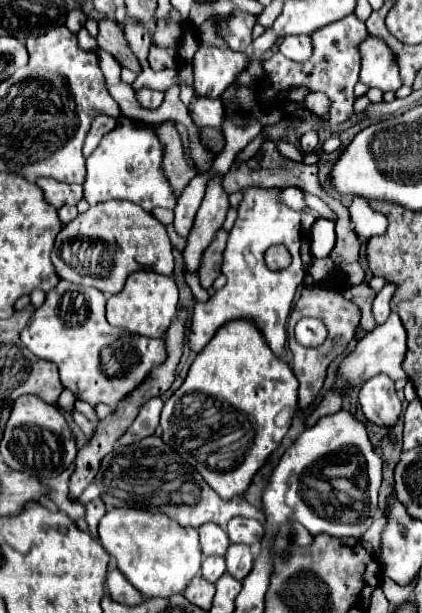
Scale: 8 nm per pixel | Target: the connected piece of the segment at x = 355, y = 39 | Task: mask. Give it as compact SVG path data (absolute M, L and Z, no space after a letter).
M355 16L353 18L343 18L335 24L329 24L321 28L319 32L313 32L313 56L305 64L297 64L287 60L282 54L274 53L265 58L263 68L267 70L267 86L259 92L259 100L275 104L279 100L279 92L287 90L289 86L305 86L311 92L325 92L331 98L331 110L329 110L329 120L331 124L341 124L347 122L349 116L353 114L353 86L357 84L359 78L359 66L361 66L361 52L359 44L369 36L367 28L363 22L359 22Z

